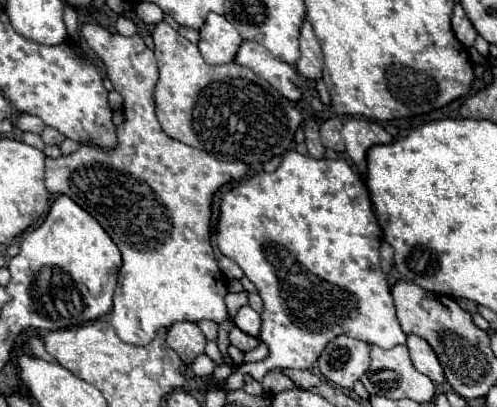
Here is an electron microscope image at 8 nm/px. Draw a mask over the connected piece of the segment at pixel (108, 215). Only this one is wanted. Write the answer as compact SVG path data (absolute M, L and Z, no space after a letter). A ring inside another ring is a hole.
M93 23L83 25L81 35L87 45L103 59L107 77L111 79L115 91L121 93L125 121L115 129L117 145L113 149L81 143L79 149L71 155L61 155L57 159L47 157L45 187L49 193L71 197L79 207L95 217L123 255L123 267L119 269L119 283L115 287L109 323L115 327L119 339L129 345L149 345L159 329L177 321L197 323L201 319L209 319L221 323L227 319L225 295L229 291L211 247L211 201L221 185L249 175L249 167L239 161L217 161L209 153L165 135L155 117L153 89L141 91L141 87L155 87L159 71L153 51L143 43L139 35L123 37L119 33L109 33L101 25Z

